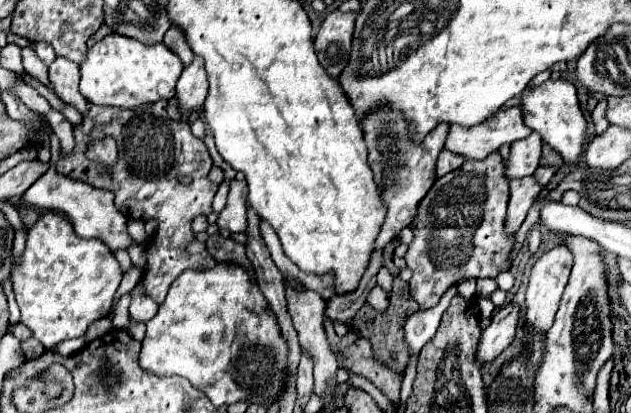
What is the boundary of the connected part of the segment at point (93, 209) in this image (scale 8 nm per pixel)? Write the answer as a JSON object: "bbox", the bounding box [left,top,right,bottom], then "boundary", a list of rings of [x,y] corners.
{"bbox":[22,133,132,252],"boundary":[[[54,133],[50,135],[50,148],[50,168],[22,194],[22,204],[44,208],[44,210],[64,212],[70,218],[70,222],[74,224],[74,230],[80,238],[100,238],[102,242],[106,242],[110,246],[112,252],[118,248],[128,248],[132,244],[132,240],[126,232],[128,218],[122,212],[118,212],[118,208],[114,206],[114,194],[108,190],[98,190],[82,180],[72,180],[72,178],[56,172],[56,162],[60,156],[60,141]]]}

